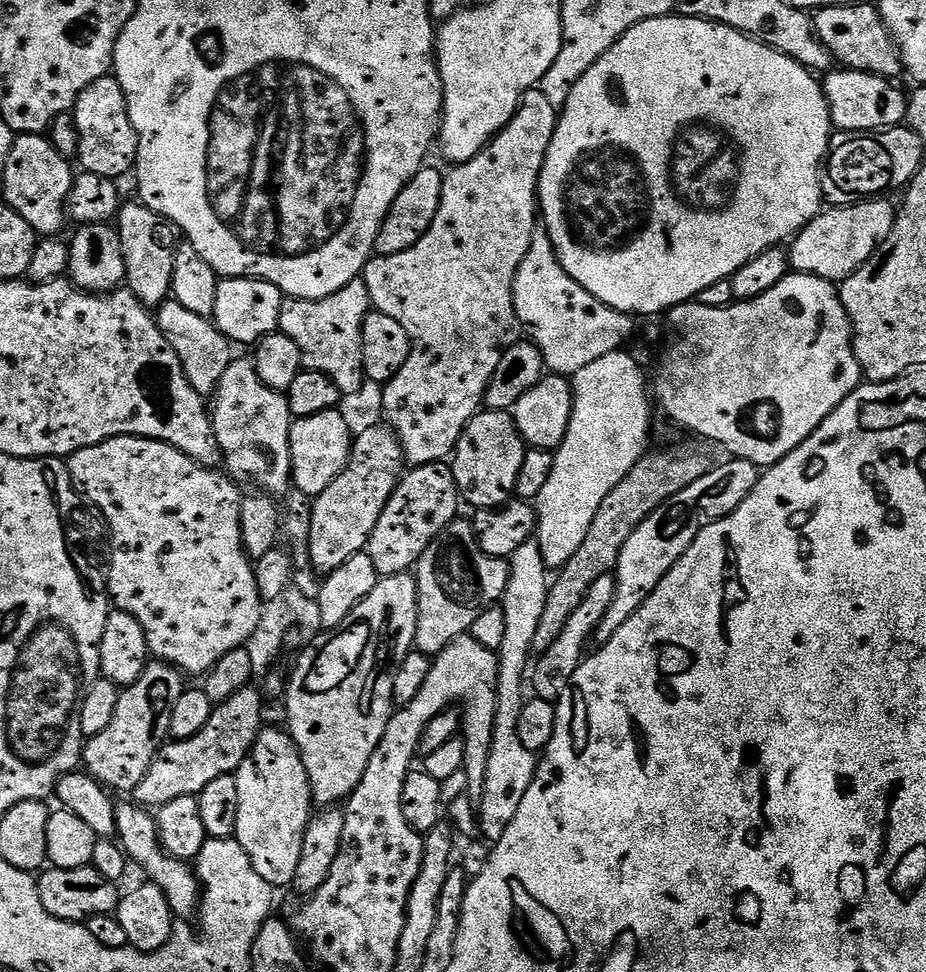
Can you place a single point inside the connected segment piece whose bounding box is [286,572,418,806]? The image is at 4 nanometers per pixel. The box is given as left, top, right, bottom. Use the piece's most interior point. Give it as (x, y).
(339, 698)

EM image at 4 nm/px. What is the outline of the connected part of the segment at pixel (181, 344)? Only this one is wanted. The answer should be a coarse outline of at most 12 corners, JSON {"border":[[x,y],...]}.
{"border":[[165,300],[154,315],[190,386],[215,397],[234,359],[209,317]]}

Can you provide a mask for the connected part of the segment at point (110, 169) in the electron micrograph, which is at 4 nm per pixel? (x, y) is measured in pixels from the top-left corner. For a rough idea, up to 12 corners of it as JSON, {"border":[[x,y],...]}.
{"border":[[115,75],[76,100],[80,168],[136,167],[136,131]]}

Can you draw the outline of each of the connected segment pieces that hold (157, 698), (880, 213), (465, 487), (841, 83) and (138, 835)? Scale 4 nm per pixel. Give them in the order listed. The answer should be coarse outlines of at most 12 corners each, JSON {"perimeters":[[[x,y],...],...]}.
{"perimeters":[[[149,662],[110,726],[85,743],[88,775],[135,793],[169,739],[185,673]],[[877,198],[825,207],[792,237],[791,271],[853,276],[894,226]],[[481,410],[450,457],[476,510],[515,497],[526,451],[511,411]],[[838,68],[822,82],[833,127],[905,123],[907,93],[889,79]],[[116,804],[124,855],[166,894],[173,917],[197,915],[195,867],[160,845],[155,815]]]}

